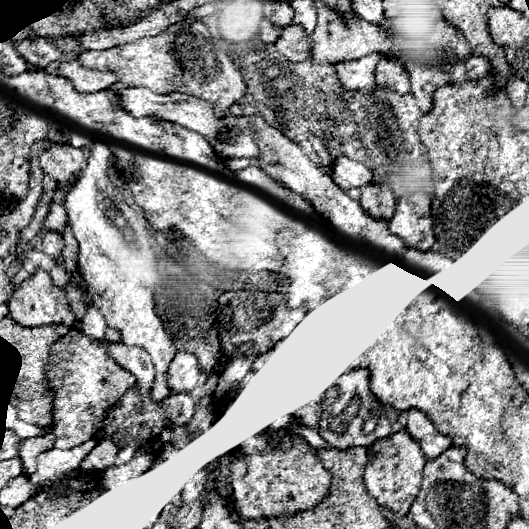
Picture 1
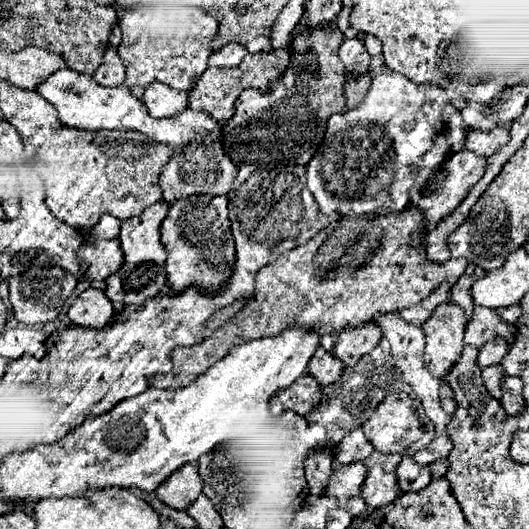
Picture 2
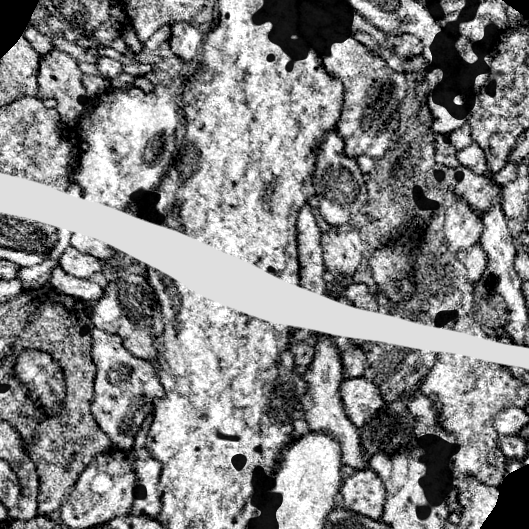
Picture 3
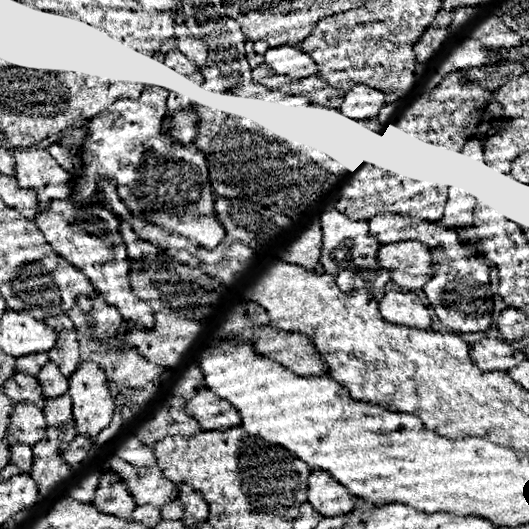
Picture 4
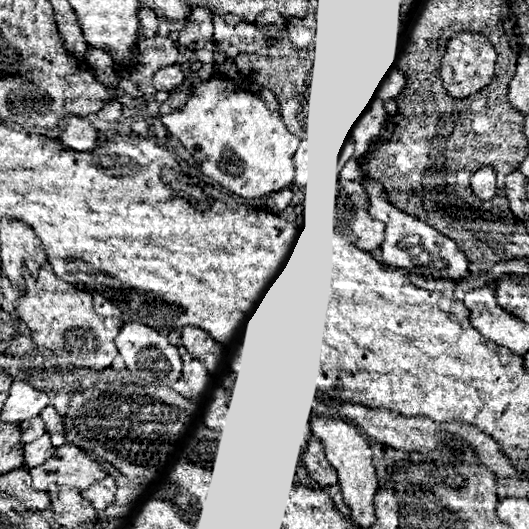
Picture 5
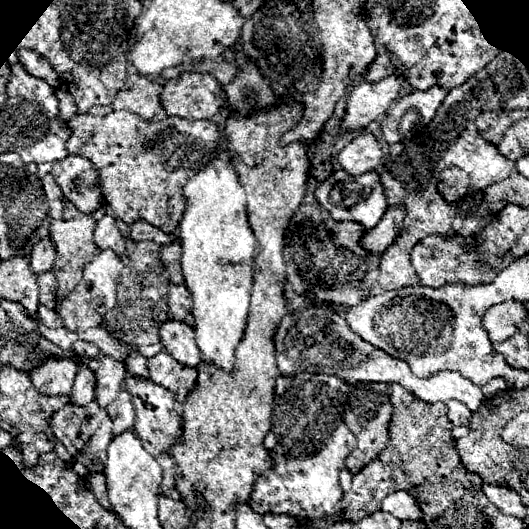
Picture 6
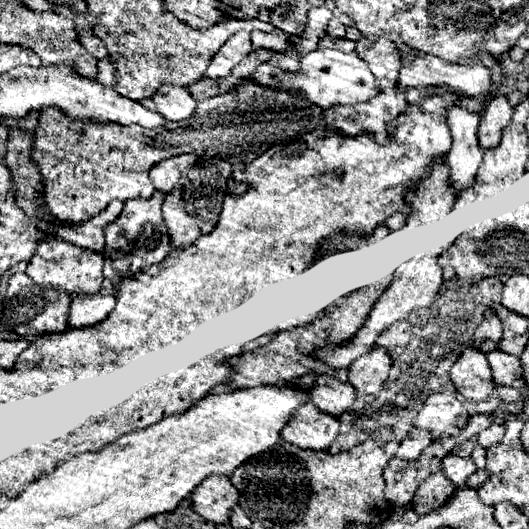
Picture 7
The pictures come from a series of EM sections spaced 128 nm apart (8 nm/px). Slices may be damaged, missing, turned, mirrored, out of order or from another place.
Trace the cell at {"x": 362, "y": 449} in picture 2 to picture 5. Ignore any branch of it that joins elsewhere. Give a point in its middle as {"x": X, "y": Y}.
{"x": 102, "y": 493}

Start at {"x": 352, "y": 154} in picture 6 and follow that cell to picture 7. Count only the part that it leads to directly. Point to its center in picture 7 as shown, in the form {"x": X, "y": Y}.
{"x": 84, "y": 312}

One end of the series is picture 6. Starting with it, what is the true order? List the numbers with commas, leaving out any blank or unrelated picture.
6, 2, 4, 7, 1, 3, 5

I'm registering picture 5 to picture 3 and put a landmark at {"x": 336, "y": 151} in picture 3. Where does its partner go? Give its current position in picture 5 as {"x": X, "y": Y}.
{"x": 120, "y": 322}

